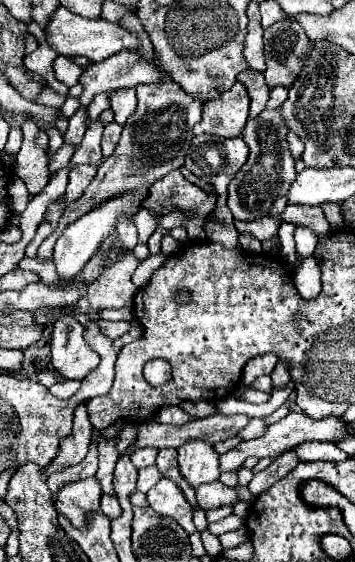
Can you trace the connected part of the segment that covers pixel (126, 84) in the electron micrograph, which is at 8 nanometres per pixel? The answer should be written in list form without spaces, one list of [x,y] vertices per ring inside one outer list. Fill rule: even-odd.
[[[121,50],[103,62],[89,64],[81,72],[79,84],[83,86],[83,94],[79,96],[81,102],[79,108],[87,108],[95,98],[95,94],[113,92],[119,88],[131,88],[137,84],[161,82],[165,76],[167,74],[157,62],[145,64],[145,60],[137,56],[137,52]]]

